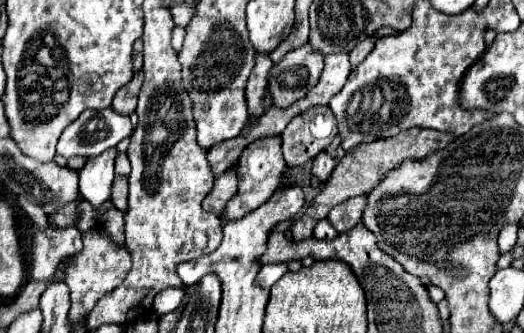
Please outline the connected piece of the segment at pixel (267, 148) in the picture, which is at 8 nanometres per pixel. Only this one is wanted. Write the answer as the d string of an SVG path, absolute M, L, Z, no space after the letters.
M278 136L256 140L252 146L246 148L246 152L238 160L238 192L236 196L224 206L222 220L236 220L246 216L248 212L256 210L260 204L264 204L276 190L282 178L282 172L286 168L286 162L280 152L282 140Z

